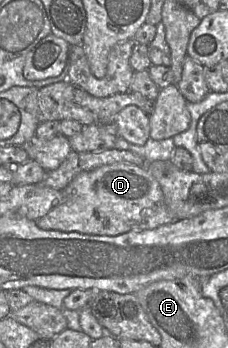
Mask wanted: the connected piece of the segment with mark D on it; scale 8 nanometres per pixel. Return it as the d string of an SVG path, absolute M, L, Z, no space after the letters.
M114 163L78 174L63 190L61 200L43 217L35 220L43 230L79 232L88 235L114 236L128 231L153 229L160 225L176 222L164 202L158 181L145 166Z

